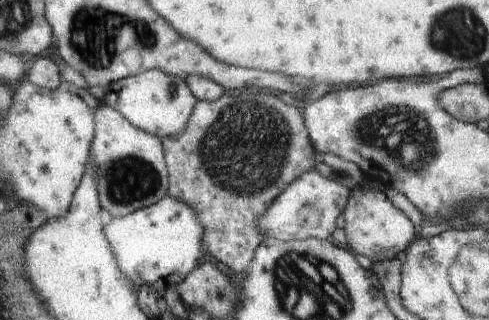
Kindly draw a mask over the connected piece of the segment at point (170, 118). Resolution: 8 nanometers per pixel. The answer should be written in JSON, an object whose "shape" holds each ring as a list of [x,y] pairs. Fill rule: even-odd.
{"shape":[[[159,69],[128,76],[104,86],[103,89],[102,103],[115,109],[136,129],[149,133],[161,141],[177,136],[186,129],[188,118],[197,102],[184,78],[168,75]]]}

